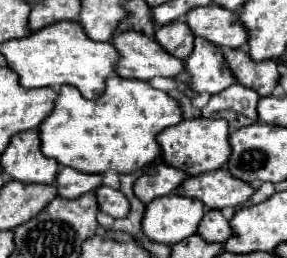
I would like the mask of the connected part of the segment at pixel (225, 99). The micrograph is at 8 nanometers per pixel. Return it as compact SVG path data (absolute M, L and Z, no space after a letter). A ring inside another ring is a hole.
M233 84L221 94L211 96L207 106L201 108L205 118L225 118L229 122L229 130L237 130L243 126L251 126L257 122L257 104L259 94L241 86Z

